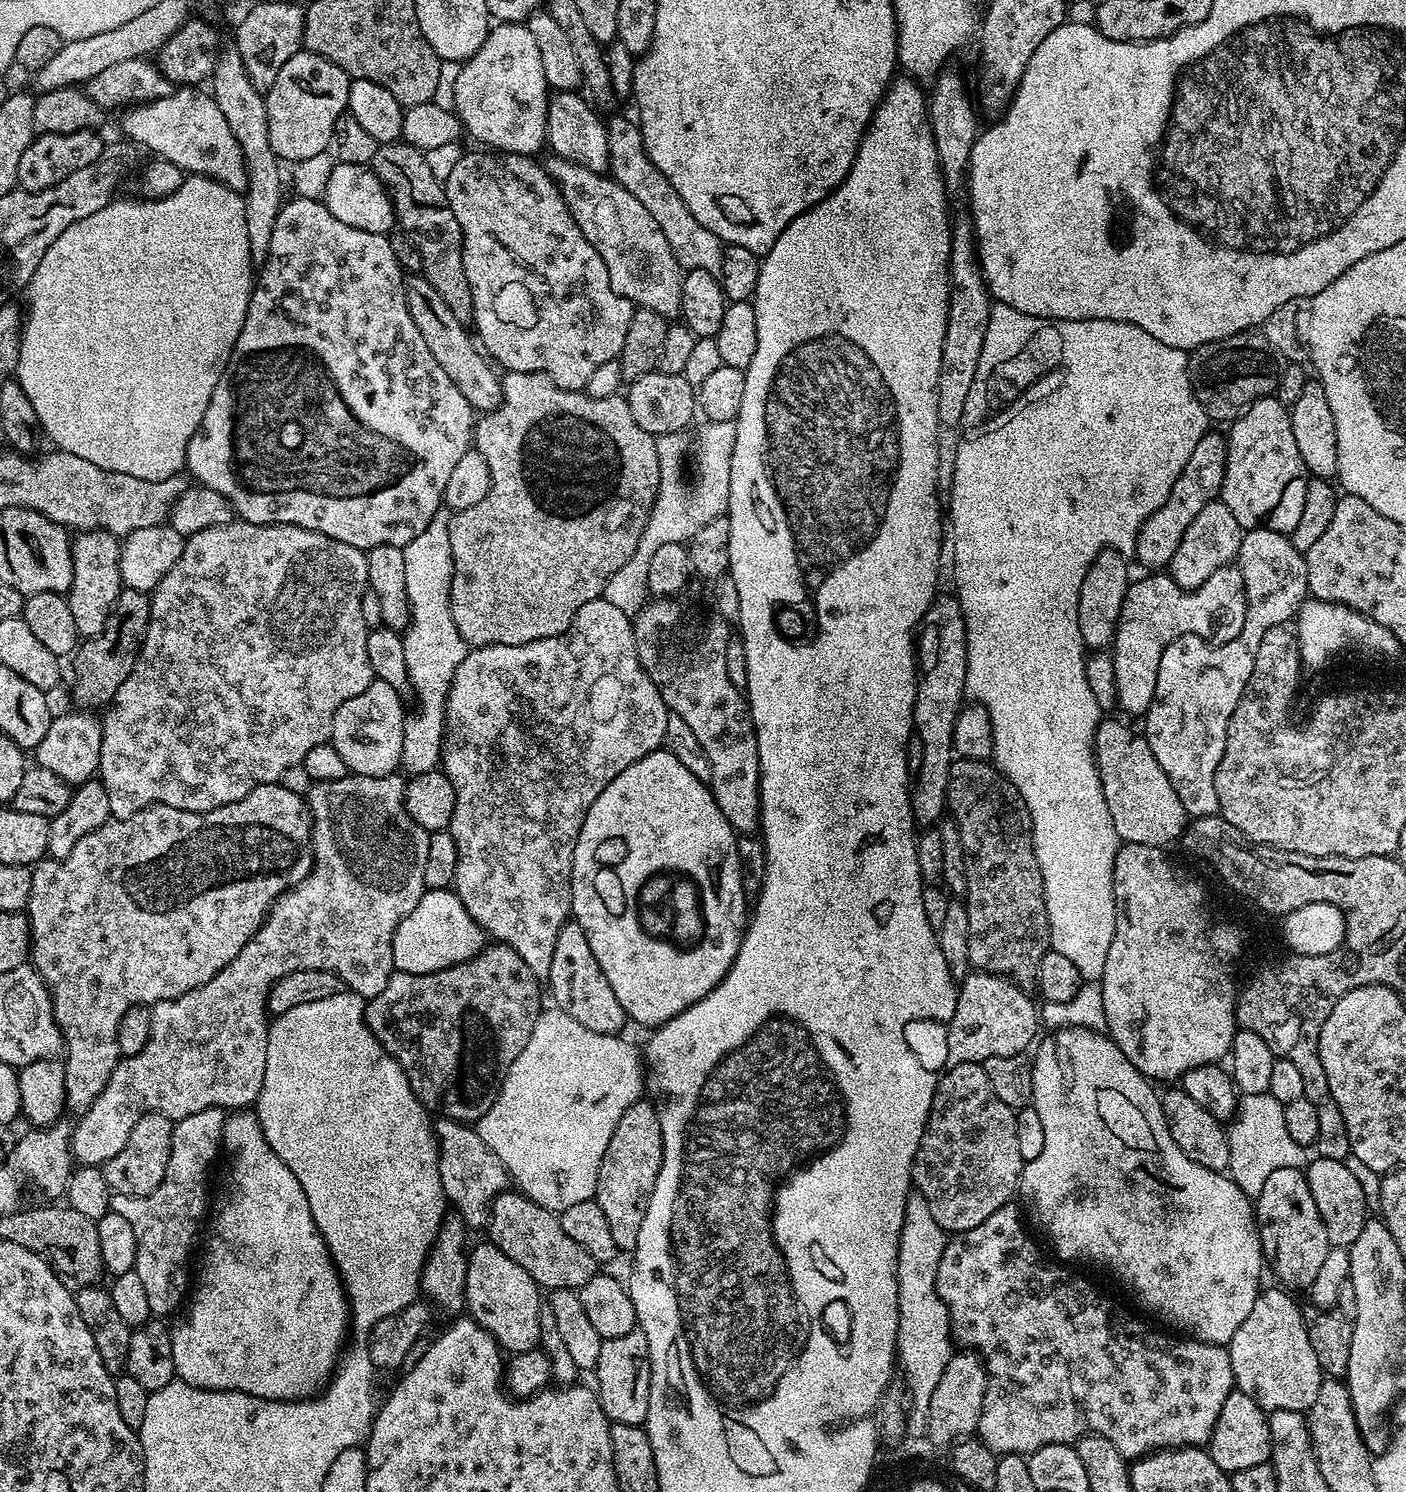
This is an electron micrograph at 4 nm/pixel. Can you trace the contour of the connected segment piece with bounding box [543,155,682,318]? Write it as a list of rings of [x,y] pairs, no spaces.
[[[549,155],[547,159],[543,161],[544,169],[556,182],[574,222],[592,243],[594,250],[598,250],[602,262],[606,262],[606,274],[614,294],[626,298],[636,308],[649,308],[666,318],[679,317],[682,306],[682,269],[670,250],[670,242],[666,242],[666,234],[662,234],[650,210],[646,210],[646,206],[642,206],[642,202],[638,202],[638,198],[634,198],[634,194],[613,180],[611,175],[586,170],[586,166],[578,166],[572,160],[563,160],[561,156]]]

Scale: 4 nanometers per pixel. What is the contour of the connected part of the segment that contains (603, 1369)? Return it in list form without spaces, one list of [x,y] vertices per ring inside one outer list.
[[[638,1326],[630,1330],[630,1334],[602,1340],[602,1351],[598,1353],[594,1369],[595,1387],[598,1389],[602,1410],[612,1424],[643,1425],[647,1421],[651,1369],[650,1346],[646,1342],[646,1334]]]

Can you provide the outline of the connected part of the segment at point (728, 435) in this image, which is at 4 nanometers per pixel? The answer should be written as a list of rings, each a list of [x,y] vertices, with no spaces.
[[[736,421],[701,423],[700,433],[696,436],[696,481],[692,484],[692,492],[684,485],[684,436],[672,432],[669,436],[656,437],[658,450],[658,466],[660,467],[660,489],[652,512],[648,515],[648,525],[638,542],[638,550],[615,574],[604,587],[602,599],[610,602],[617,610],[628,617],[635,617],[641,612],[650,599],[646,577],[650,571],[650,558],[670,542],[687,545],[706,522],[725,515],[730,498],[730,458],[734,454],[734,438],[736,437]]]

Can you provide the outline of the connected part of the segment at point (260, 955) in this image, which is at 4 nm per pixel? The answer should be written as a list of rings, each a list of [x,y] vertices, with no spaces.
[[[349,774],[340,780],[322,780],[313,783],[312,789],[308,791],[306,797],[308,813],[312,816],[312,872],[301,884],[297,884],[288,892],[283,892],[277,898],[276,903],[272,906],[272,911],[264,919],[263,926],[253,934],[250,942],[246,942],[246,946],[242,946],[242,950],[238,950],[238,958],[234,958],[218,975],[210,978],[210,982],[206,982],[173,1000],[158,1000],[151,1005],[150,1042],[146,1042],[146,1046],[142,1046],[142,1050],[138,1054],[121,1059],[114,1070],[114,1074],[110,1074],[102,1094],[98,1094],[98,1098],[79,1117],[80,1122],[74,1126],[72,1131],[72,1159],[77,1165],[102,1166],[110,1158],[114,1158],[114,1154],[118,1154],[118,1150],[122,1150],[122,1146],[126,1146],[126,1138],[130,1138],[130,1130],[134,1130],[134,1122],[138,1122],[138,1118],[142,1118],[148,1112],[161,1112],[166,1114],[166,1118],[175,1122],[190,1114],[198,1114],[198,1110],[206,1110],[207,1108],[244,1110],[255,1105],[262,1090],[262,1078],[266,1074],[266,1042],[268,1041],[268,1025],[270,1023],[270,1013],[267,1009],[268,991],[272,989],[274,982],[278,982],[278,978],[282,978],[294,970],[326,970],[332,972],[338,978],[342,978],[345,986],[359,996],[371,998],[382,994],[382,990],[386,990],[386,982],[390,982],[394,971],[392,966],[394,930],[398,930],[398,922],[402,922],[402,918],[406,918],[406,914],[410,914],[410,910],[414,910],[414,906],[418,906],[418,902],[424,897],[426,891],[424,887],[426,850],[430,847],[428,841],[430,834],[407,812],[404,805],[405,783],[405,777],[400,774],[391,776]]]

